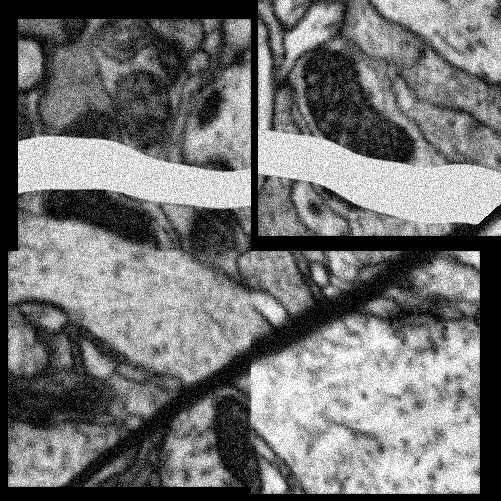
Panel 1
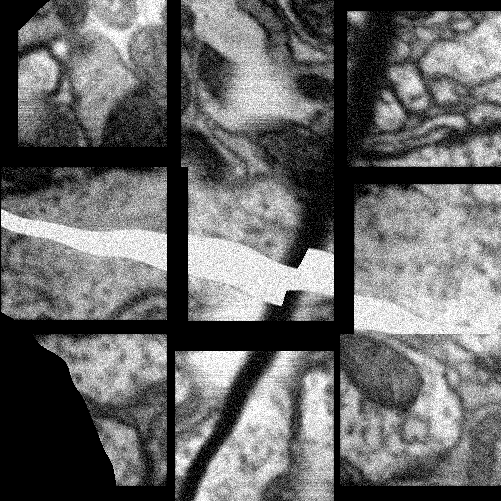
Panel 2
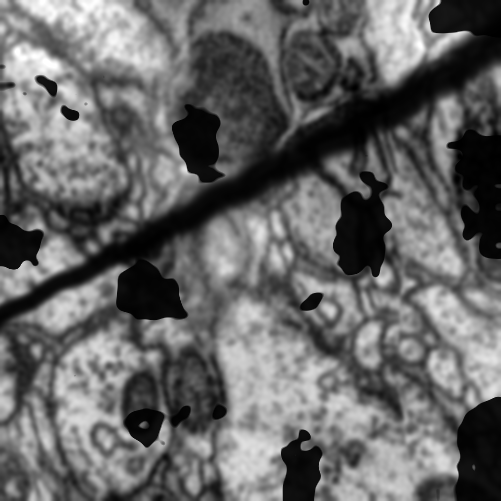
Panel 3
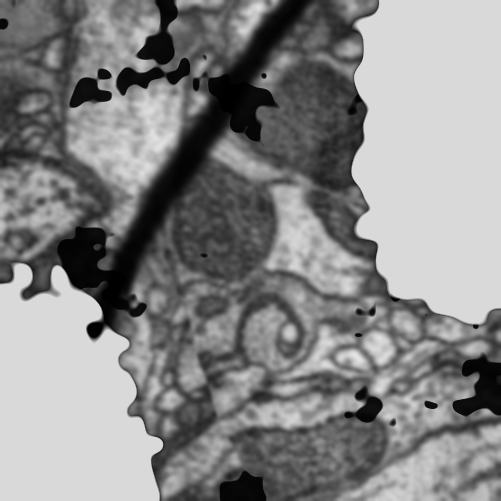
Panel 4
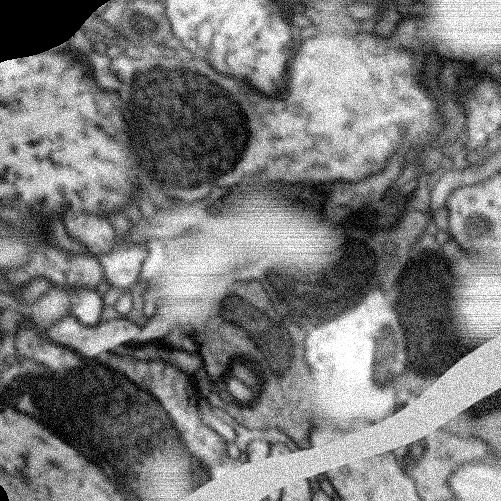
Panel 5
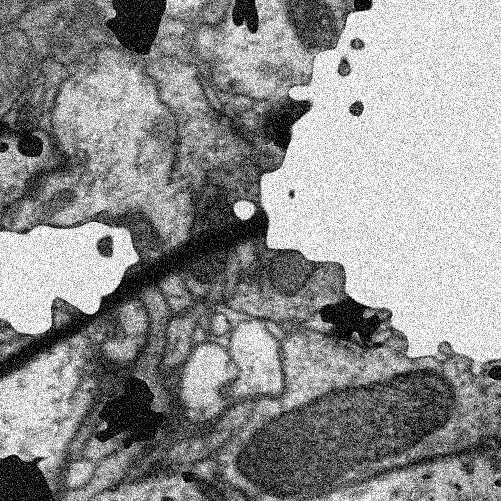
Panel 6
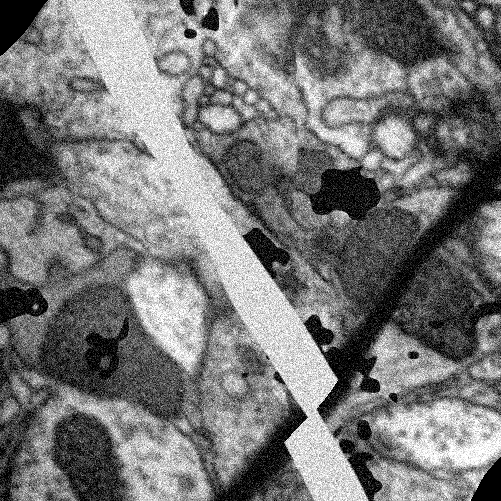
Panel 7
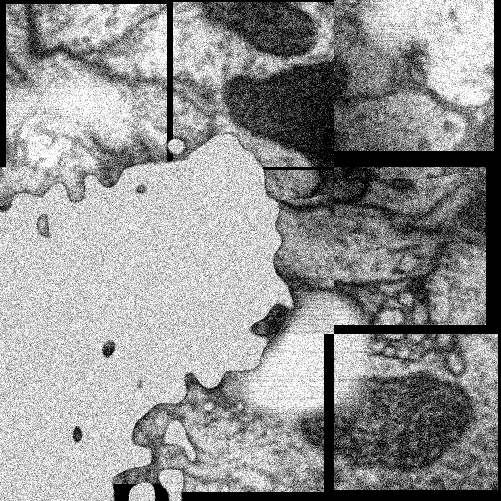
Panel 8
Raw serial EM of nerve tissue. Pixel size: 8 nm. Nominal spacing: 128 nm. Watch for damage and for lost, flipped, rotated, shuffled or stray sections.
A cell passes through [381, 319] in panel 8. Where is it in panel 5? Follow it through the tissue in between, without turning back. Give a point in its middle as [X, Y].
[296, 496]

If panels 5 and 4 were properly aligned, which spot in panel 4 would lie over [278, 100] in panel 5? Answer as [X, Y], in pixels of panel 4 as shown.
[89, 206]

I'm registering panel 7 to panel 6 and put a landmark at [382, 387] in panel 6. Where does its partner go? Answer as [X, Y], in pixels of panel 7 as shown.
[310, 35]

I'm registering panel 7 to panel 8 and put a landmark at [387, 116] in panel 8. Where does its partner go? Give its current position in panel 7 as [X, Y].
[50, 279]

